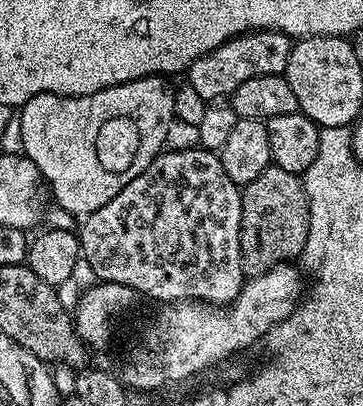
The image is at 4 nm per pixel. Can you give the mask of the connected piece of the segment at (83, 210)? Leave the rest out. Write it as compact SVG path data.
M149 75L143 79L136 81L128 81L120 85L112 85L108 89L100 89L100 93L88 93L87 95L53 95L52 93L40 93L36 97L32 97L23 107L20 108L20 114L16 121L20 125L20 133L22 134L22 151L27 159L31 159L36 165L41 182L50 186L50 191L54 194L54 203L59 208L70 213L75 217L85 217L96 213L96 209L100 209L100 205L108 205L108 201L112 201L112 197L116 197L116 193L120 193L120 189L124 189L124 185L128 185L128 181L135 179L140 173L144 173L144 169L148 169L148 165L152 165L152 161L157 155L162 154L166 147L166 134L168 133L168 125L174 117L174 91L169 87L165 78Z

